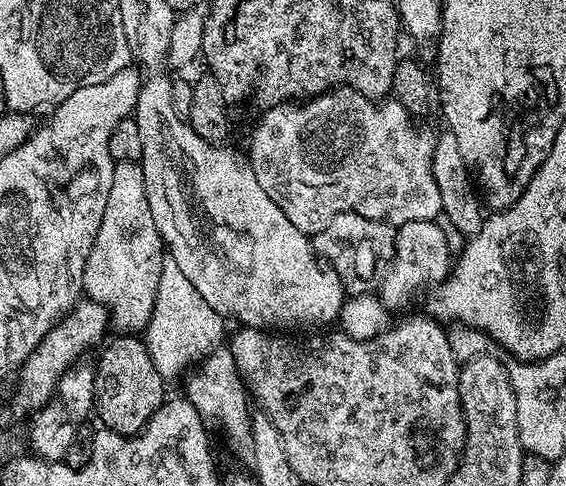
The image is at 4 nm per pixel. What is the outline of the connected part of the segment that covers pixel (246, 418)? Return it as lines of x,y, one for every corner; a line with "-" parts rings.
226,345
217,347
201,360
199,367
200,371
187,381
184,397
198,409
206,423
218,423
225,438
230,436
230,429
244,429
244,433
233,439
231,444
236,447
249,446
252,435
252,401
243,376
237,369
231,348

